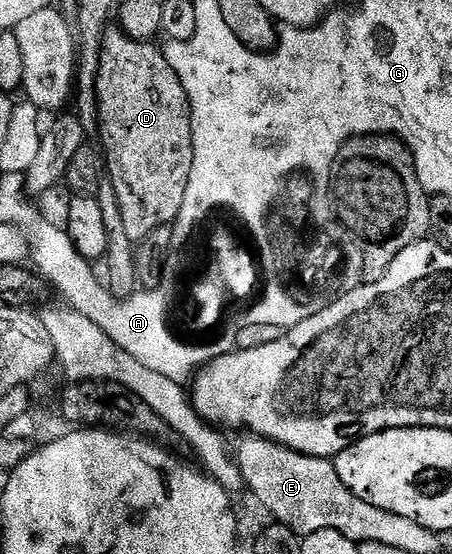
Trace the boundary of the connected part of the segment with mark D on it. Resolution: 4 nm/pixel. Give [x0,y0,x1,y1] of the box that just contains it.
[97,28,192,244]

